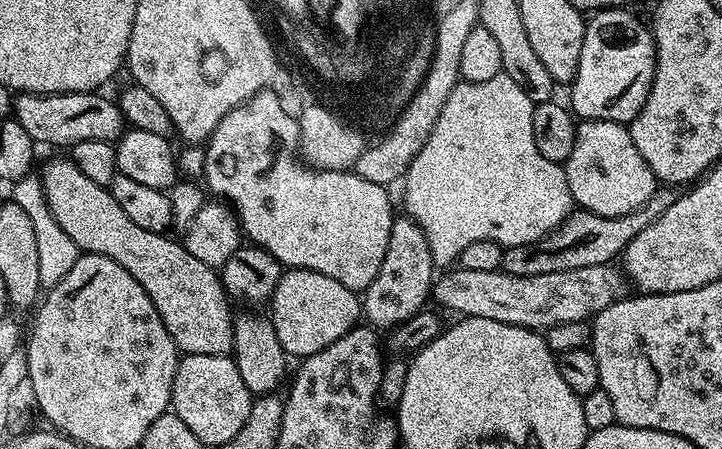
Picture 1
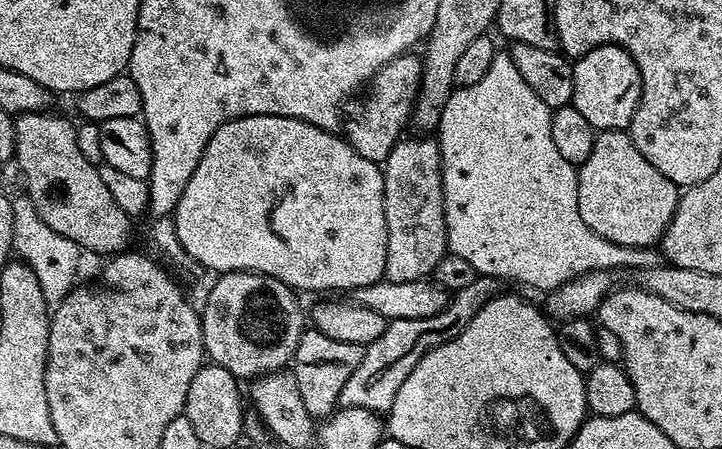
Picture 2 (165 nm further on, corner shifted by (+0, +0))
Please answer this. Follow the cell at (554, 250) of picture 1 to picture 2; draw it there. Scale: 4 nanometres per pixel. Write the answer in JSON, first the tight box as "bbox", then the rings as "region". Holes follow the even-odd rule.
{"bbox":[339,275,501,414],"region":[[[477,275],[476,280],[470,282],[470,286],[462,286],[462,290],[451,293],[448,305],[438,314],[430,318],[398,318],[388,321],[382,335],[374,338],[374,342],[370,342],[364,348],[362,362],[358,362],[358,370],[354,370],[350,378],[346,378],[346,386],[342,386],[339,407],[361,408],[377,414],[387,414],[394,406],[394,394],[398,394],[402,382],[406,382],[410,370],[418,366],[420,359],[430,349],[458,338],[458,334],[466,330],[470,318],[474,318],[474,314],[478,314],[478,310],[486,302],[501,295],[500,287],[501,281],[496,277]]]}

